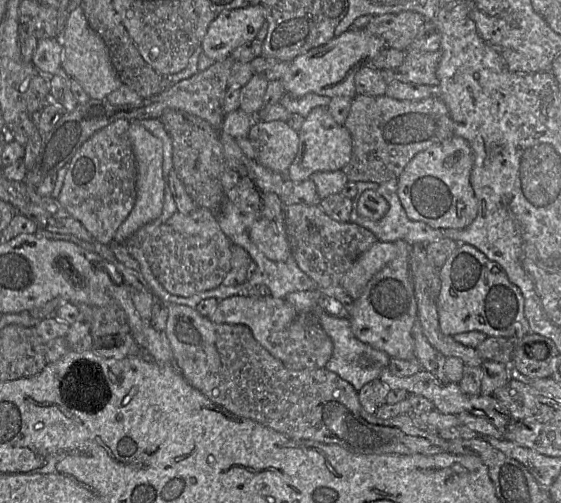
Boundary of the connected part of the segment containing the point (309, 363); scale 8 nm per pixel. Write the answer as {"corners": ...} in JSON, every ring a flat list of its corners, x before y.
{"corners":[[235,295,220,300,216,310,207,317,215,323,247,326,254,338,283,365,292,370,325,368,333,352,331,338,314,313,299,313,285,299,255,298]]}

